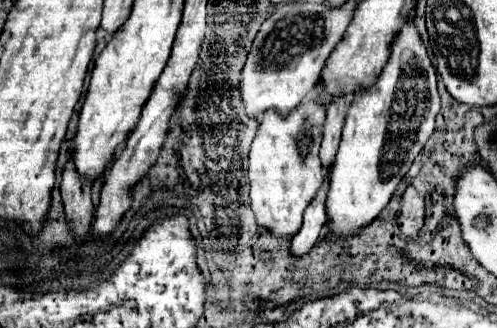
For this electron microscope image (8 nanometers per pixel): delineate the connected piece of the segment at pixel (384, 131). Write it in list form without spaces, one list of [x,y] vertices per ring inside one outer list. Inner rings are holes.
[[[410,18],[394,36],[390,44],[390,58],[376,82],[372,86],[362,86],[354,94],[348,106],[342,142],[330,168],[330,176],[326,168],[324,182],[304,212],[304,224],[292,238],[292,254],[306,254],[322,236],[326,220],[330,220],[330,232],[344,236],[350,236],[362,226],[370,224],[372,218],[384,210],[398,182],[406,176],[410,164],[420,154],[426,140],[432,136],[438,110],[440,94],[436,88],[436,70],[422,42],[422,36]]]

